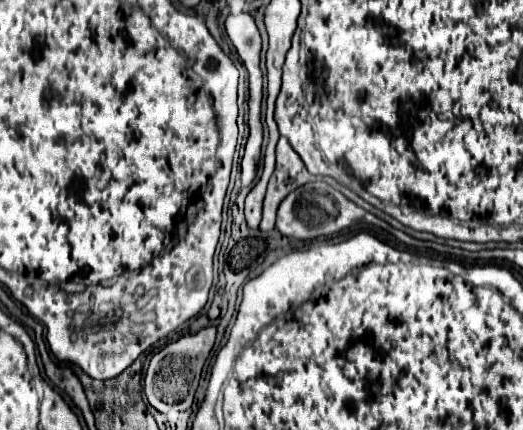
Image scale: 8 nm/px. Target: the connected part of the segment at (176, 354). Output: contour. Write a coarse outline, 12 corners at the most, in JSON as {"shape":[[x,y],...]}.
{"shape":[[216,328],[166,344],[144,378],[162,414],[192,406]]}

